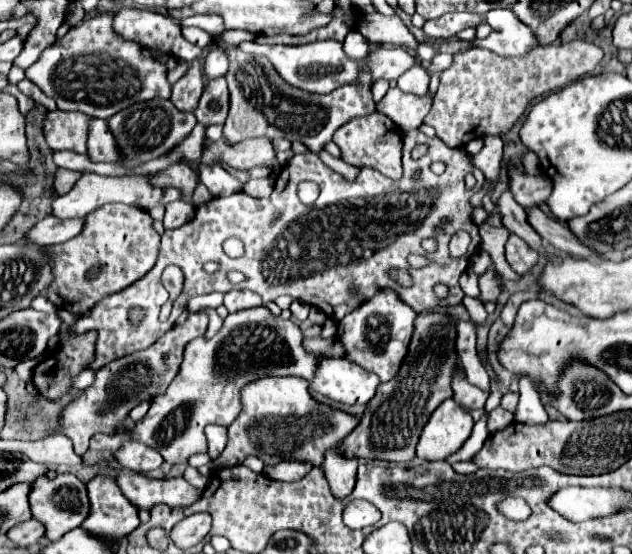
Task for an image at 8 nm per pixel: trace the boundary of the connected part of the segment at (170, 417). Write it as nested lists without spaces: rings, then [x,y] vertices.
[[[266,306],[228,314],[218,334],[212,338],[196,338],[188,344],[178,376],[168,386],[166,394],[152,400],[146,418],[138,422],[134,430],[126,428],[116,436],[96,434],[82,460],[86,466],[114,460],[112,452],[132,436],[132,440],[140,440],[158,450],[166,462],[186,464],[192,454],[206,452],[204,428],[210,422],[230,426],[238,418],[242,410],[240,390],[246,384],[260,376],[300,376],[312,380],[322,358],[324,354],[304,348],[304,334],[292,320],[274,316]]]

